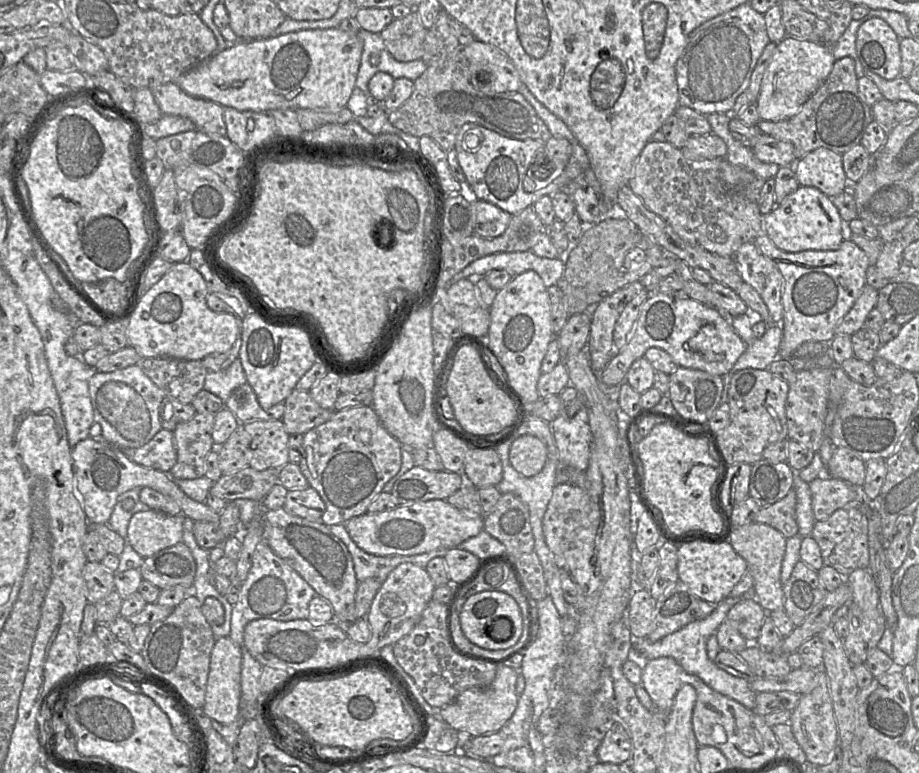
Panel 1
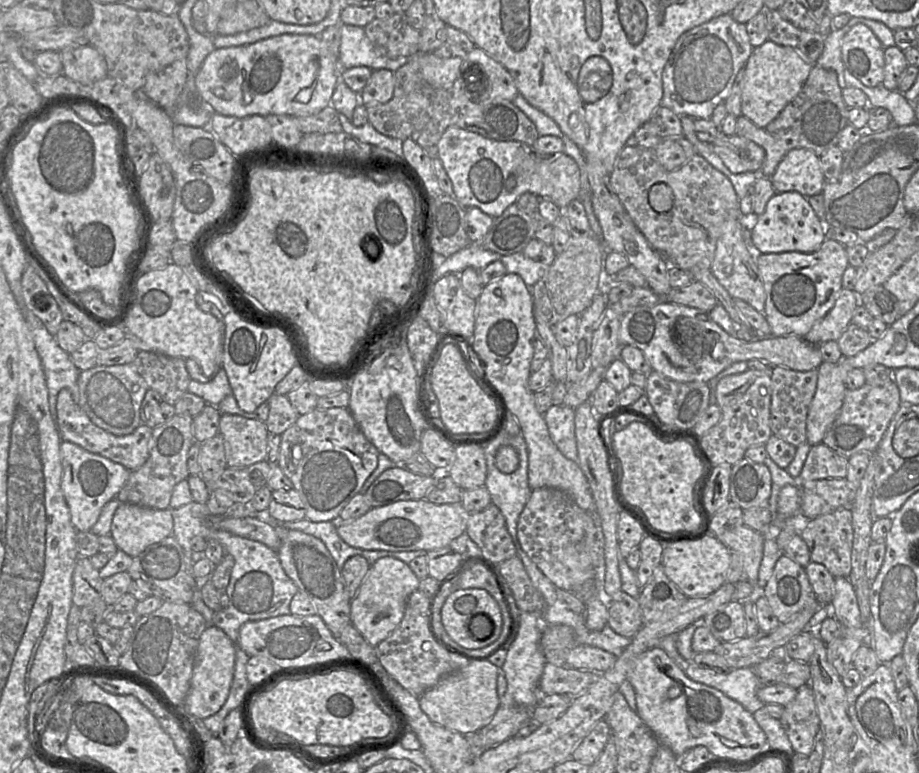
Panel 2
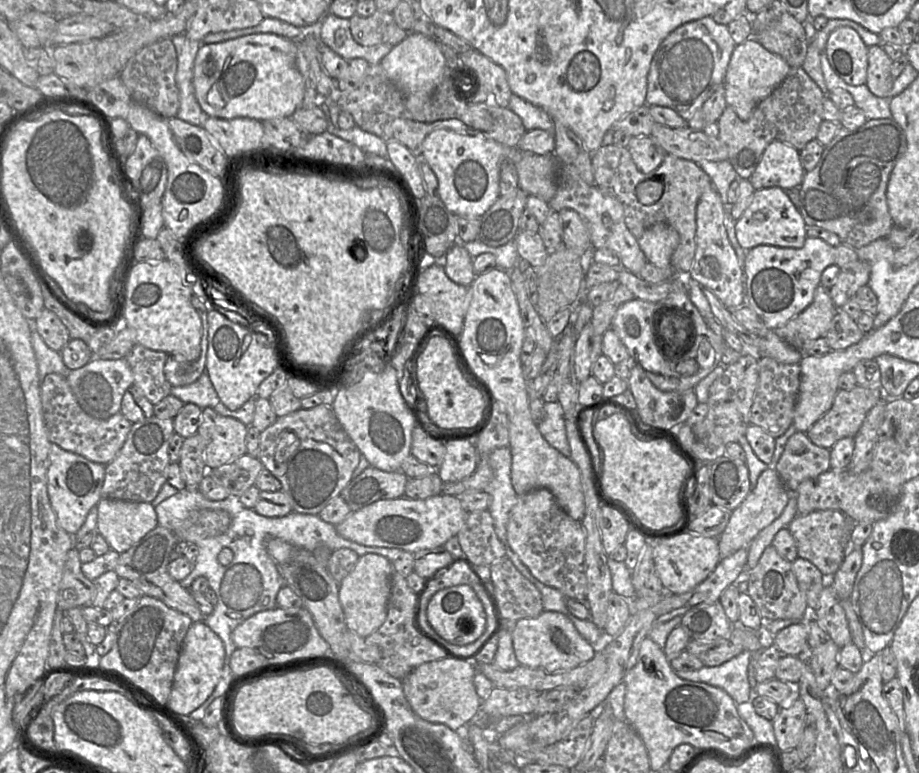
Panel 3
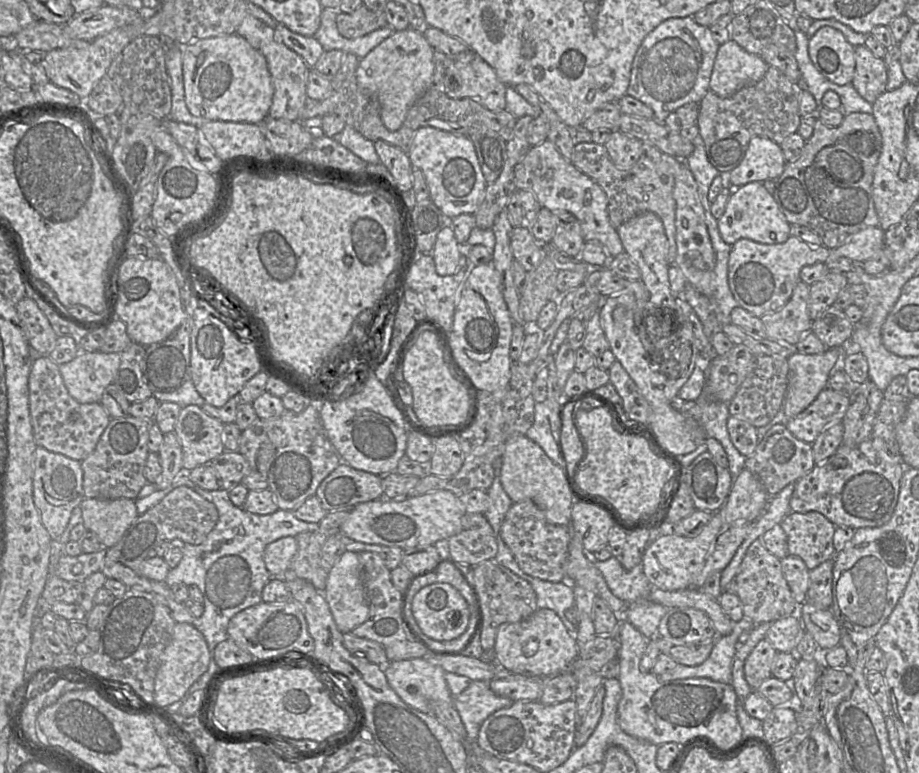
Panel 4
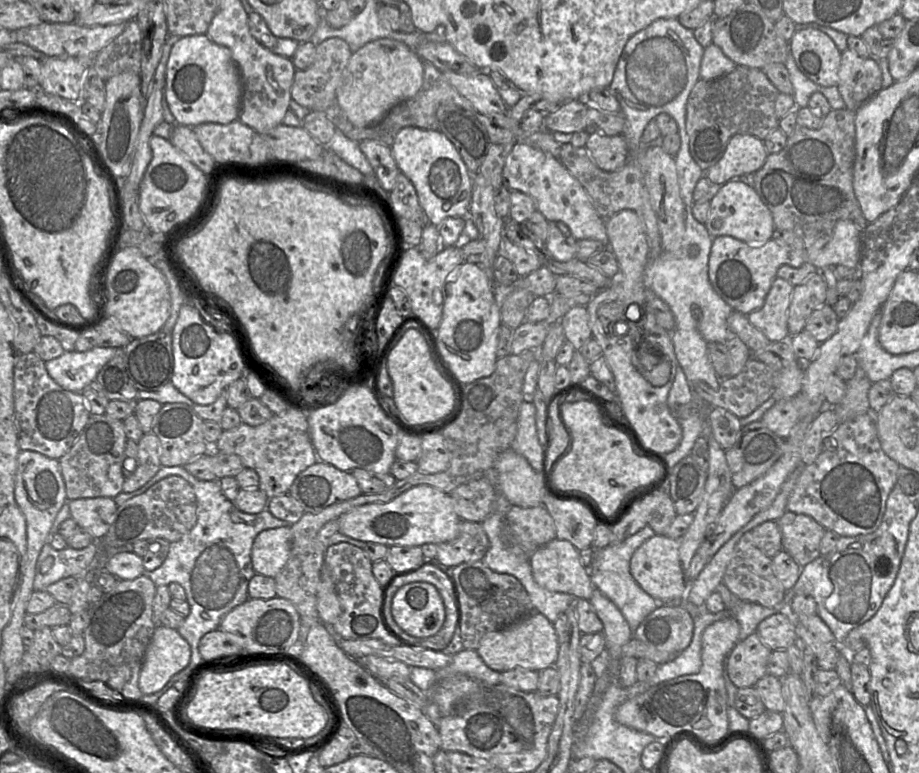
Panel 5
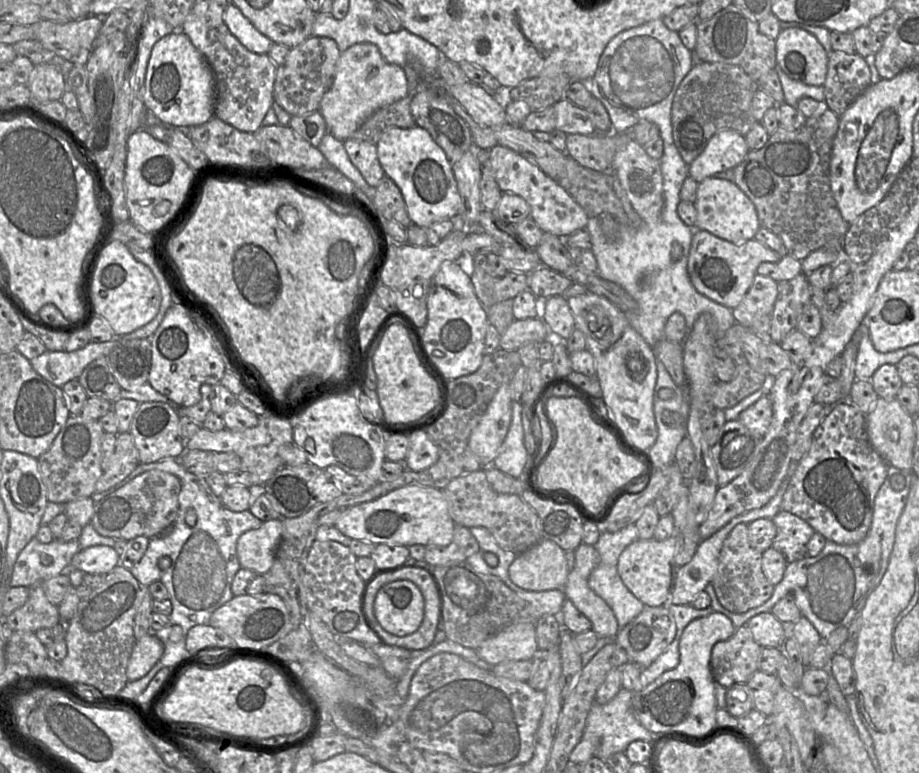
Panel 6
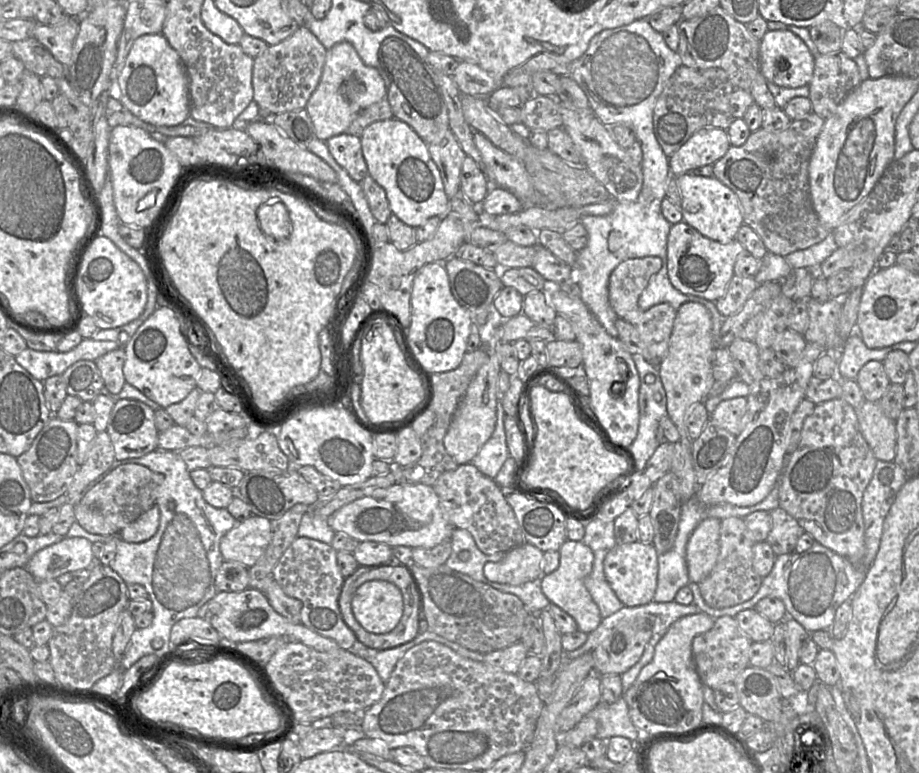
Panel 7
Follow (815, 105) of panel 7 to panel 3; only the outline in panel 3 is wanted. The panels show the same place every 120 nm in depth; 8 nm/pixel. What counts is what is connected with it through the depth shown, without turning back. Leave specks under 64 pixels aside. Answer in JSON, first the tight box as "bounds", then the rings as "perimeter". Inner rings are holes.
{"bounds":[865,45,894,97],"perimeter":[[[879,45],[868,47],[868,68],[865,85],[878,97],[891,97],[894,78],[891,75],[893,60]]]}

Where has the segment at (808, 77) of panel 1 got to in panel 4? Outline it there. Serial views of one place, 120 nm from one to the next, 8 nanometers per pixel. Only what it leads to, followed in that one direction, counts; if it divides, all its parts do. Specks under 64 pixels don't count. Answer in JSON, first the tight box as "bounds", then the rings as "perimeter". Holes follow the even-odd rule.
{"bounds":[710,40,768,97],"perimeter":[[[730,40],[719,46],[710,89],[720,97],[730,97],[744,86],[761,80],[768,68],[762,57],[747,52]]]}

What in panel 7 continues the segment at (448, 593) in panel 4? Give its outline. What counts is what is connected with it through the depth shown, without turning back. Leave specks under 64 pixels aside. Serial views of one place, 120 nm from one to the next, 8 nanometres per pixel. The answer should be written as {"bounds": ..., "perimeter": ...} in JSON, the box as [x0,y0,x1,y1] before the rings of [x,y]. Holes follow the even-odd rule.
{"bounds":[351,581,404,634],"perimeter":[[[387,581],[365,582],[355,591],[351,608],[357,622],[373,634],[392,631],[401,620],[404,601],[397,586]]]}

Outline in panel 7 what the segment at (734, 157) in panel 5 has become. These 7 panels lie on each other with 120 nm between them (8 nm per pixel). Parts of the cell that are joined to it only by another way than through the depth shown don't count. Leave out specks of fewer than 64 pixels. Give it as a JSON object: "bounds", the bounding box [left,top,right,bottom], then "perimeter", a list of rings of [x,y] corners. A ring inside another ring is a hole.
{"bounds":[669,128,731,176],"perimeter":[[[704,128],[669,157],[670,169],[674,176],[679,176],[703,166],[713,165],[731,146],[726,130]]]}

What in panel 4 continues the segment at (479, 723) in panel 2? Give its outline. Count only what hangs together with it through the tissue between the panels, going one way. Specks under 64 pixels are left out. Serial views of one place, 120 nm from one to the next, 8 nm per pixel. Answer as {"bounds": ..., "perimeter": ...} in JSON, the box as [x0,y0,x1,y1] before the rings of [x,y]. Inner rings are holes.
{"bounds":[384,658,453,714],"perimeter":[[[424,658],[389,662],[384,669],[388,684],[410,707],[430,714],[430,703],[453,702],[444,669]]]}

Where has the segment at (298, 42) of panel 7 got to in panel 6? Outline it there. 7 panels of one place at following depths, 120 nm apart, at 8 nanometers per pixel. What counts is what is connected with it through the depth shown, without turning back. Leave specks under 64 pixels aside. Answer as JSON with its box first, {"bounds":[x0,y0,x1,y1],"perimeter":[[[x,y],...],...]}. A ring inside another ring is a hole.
{"bounds":[273,36,341,115],"perimeter":[[[310,36],[290,48],[286,60],[277,67],[273,87],[274,102],[290,115],[318,111],[320,101],[332,84],[341,51],[329,37]]]}

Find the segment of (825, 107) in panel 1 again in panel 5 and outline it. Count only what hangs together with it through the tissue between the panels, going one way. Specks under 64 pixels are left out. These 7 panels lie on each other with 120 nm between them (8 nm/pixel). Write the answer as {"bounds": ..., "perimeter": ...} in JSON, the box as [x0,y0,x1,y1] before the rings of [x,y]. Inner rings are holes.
{"bounds":[685,66,782,171],"perimeter":[[[737,66],[732,72],[714,79],[697,81],[686,105],[685,129],[689,137],[689,152],[699,167],[705,171],[715,165],[724,155],[730,139],[736,134],[755,136],[762,141],[779,128],[782,117],[777,116],[775,101],[780,94],[770,82],[763,69]]]}

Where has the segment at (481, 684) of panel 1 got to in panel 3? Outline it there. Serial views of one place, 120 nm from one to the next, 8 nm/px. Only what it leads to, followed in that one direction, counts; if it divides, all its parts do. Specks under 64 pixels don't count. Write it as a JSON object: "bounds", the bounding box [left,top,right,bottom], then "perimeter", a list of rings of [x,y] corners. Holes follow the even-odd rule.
{"bounds":[364,573,455,680],"perimeter":[[[393,573],[386,619],[378,630],[364,638],[368,644],[375,646],[380,652],[377,665],[400,680],[403,680],[423,663],[448,657],[455,659],[449,651],[433,642],[419,628],[417,623],[419,595],[407,585],[405,578],[400,574]]]}

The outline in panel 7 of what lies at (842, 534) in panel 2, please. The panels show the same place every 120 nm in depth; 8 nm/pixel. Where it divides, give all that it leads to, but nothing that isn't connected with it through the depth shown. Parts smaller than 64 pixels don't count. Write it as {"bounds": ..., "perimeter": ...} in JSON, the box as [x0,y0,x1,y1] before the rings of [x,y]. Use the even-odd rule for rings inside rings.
{"bounds":[766,508,805,556],"perimeter":[[[781,508],[769,512],[771,530],[766,542],[771,546],[776,556],[793,553],[800,536],[805,531],[798,522]]]}

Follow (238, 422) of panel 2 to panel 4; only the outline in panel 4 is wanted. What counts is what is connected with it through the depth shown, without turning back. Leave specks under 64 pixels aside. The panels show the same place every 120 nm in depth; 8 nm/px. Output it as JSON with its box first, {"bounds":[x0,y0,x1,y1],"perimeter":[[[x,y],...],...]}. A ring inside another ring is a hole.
{"bounds":[173,407,225,470],"perimeter":[[[182,407],[173,433],[182,448],[182,464],[186,470],[206,465],[225,450],[221,433],[224,424],[201,407]]]}

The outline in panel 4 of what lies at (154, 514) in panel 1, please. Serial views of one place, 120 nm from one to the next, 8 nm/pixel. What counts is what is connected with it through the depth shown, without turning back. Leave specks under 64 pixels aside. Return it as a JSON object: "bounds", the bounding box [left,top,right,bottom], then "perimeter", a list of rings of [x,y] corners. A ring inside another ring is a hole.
{"bounds":[79,499,139,548],"perimeter":[[[84,499],[79,508],[85,528],[97,535],[104,548],[116,545],[139,515],[130,499]]]}

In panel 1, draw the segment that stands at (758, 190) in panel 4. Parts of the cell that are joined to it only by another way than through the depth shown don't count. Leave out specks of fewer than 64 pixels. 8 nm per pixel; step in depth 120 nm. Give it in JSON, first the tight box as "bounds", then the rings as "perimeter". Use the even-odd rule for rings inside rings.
{"bounds":[763,186,844,253],"perimeter":[[[800,186],[797,190],[789,194],[774,211],[763,217],[765,235],[779,249],[793,253],[837,250],[844,241],[842,223],[843,218],[830,197],[817,188],[806,186]]]}

